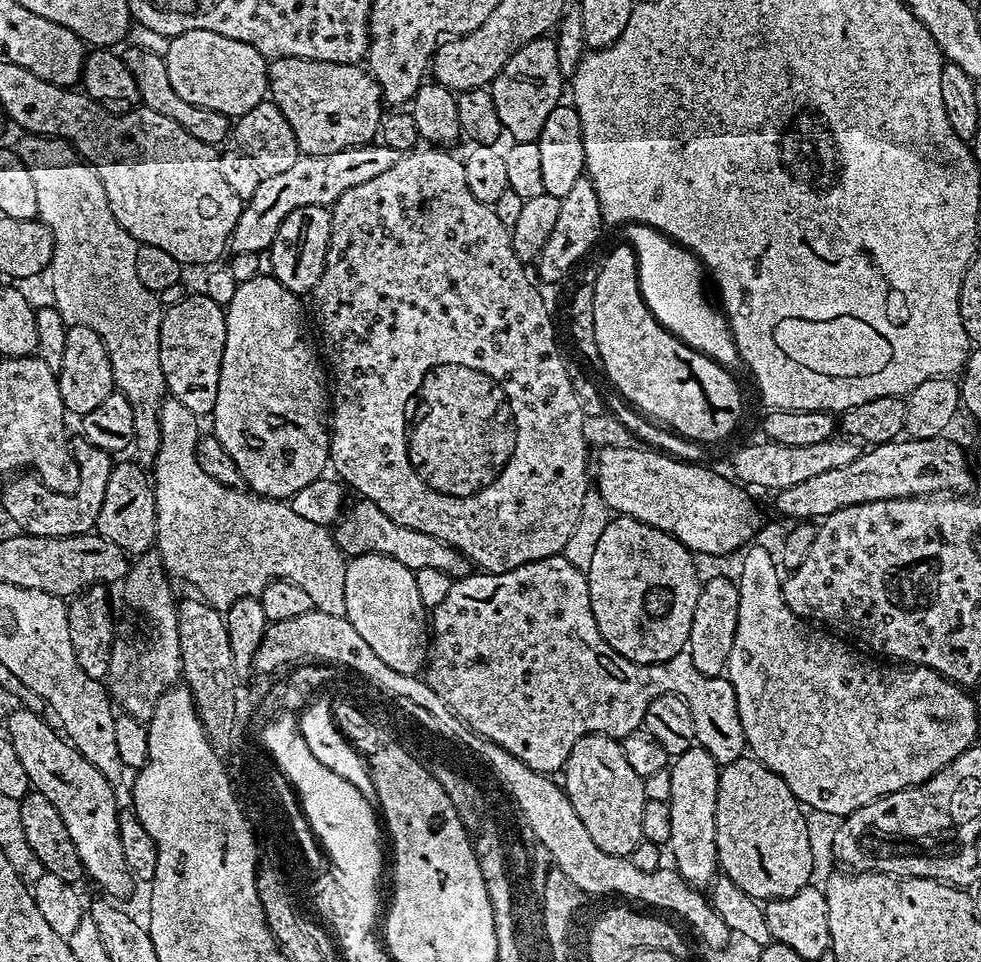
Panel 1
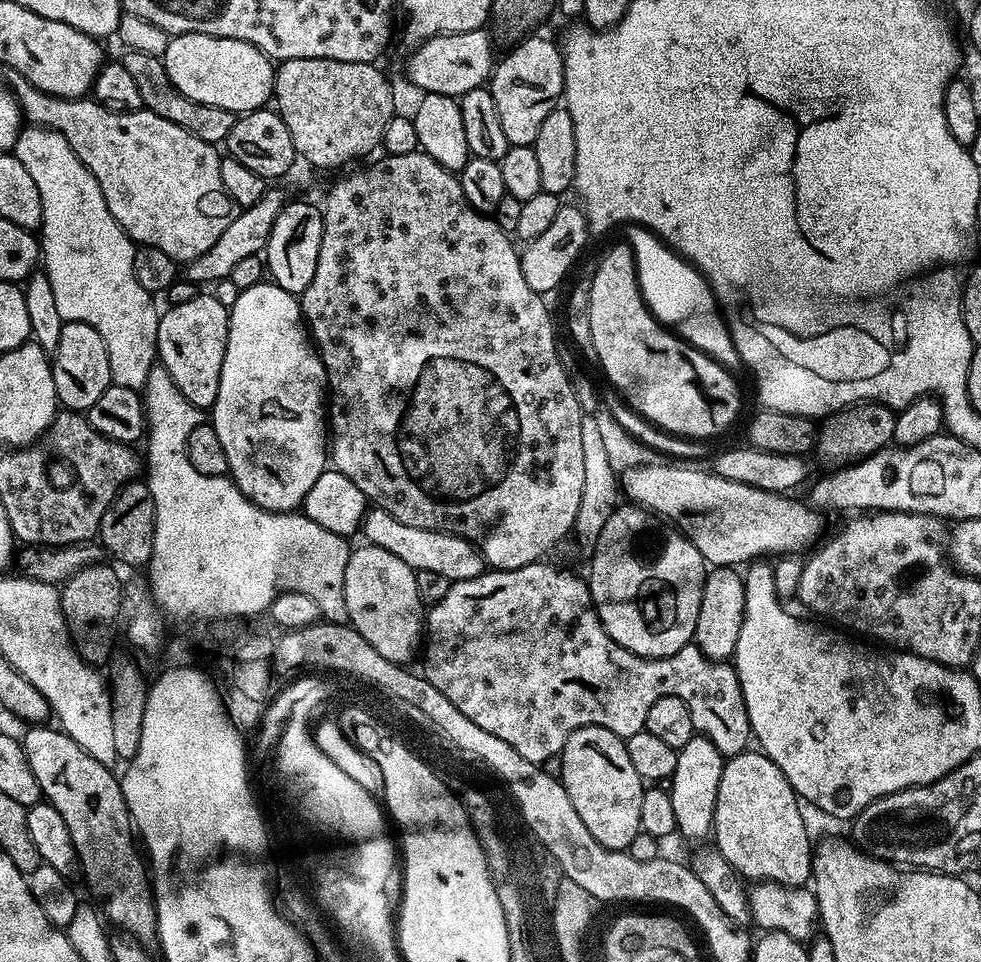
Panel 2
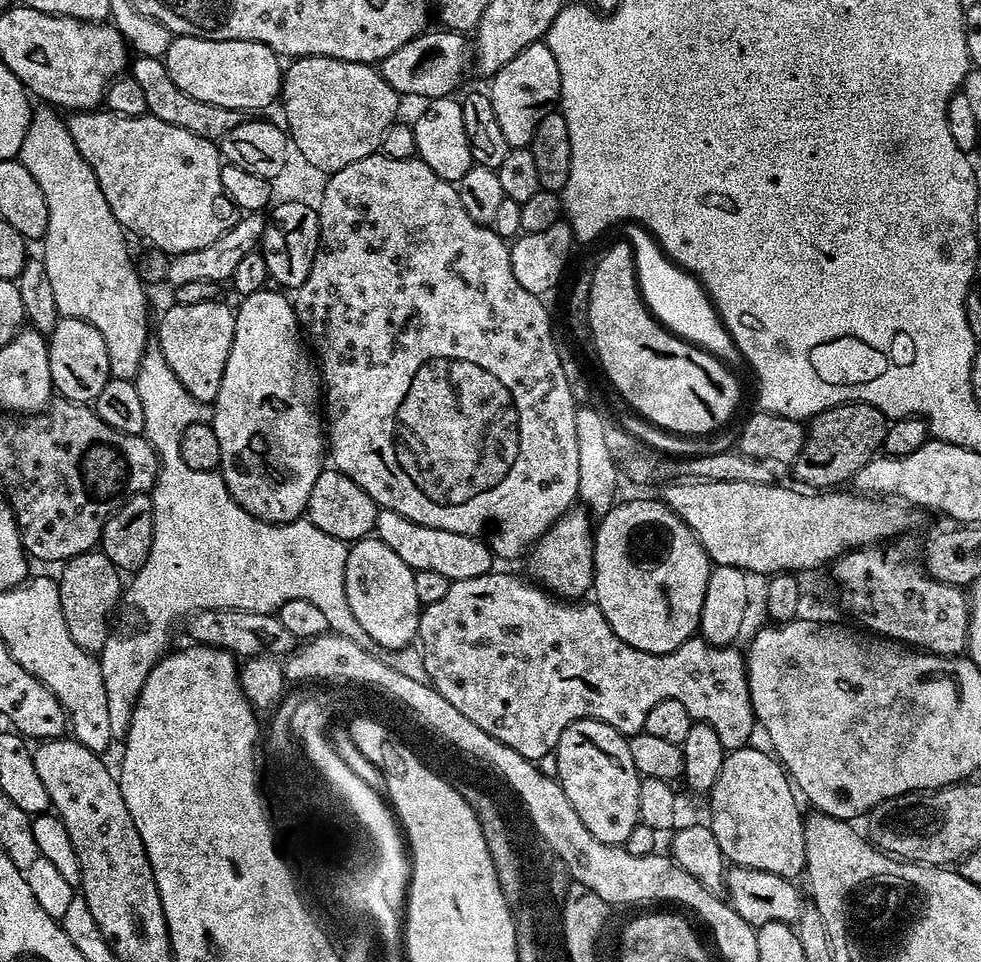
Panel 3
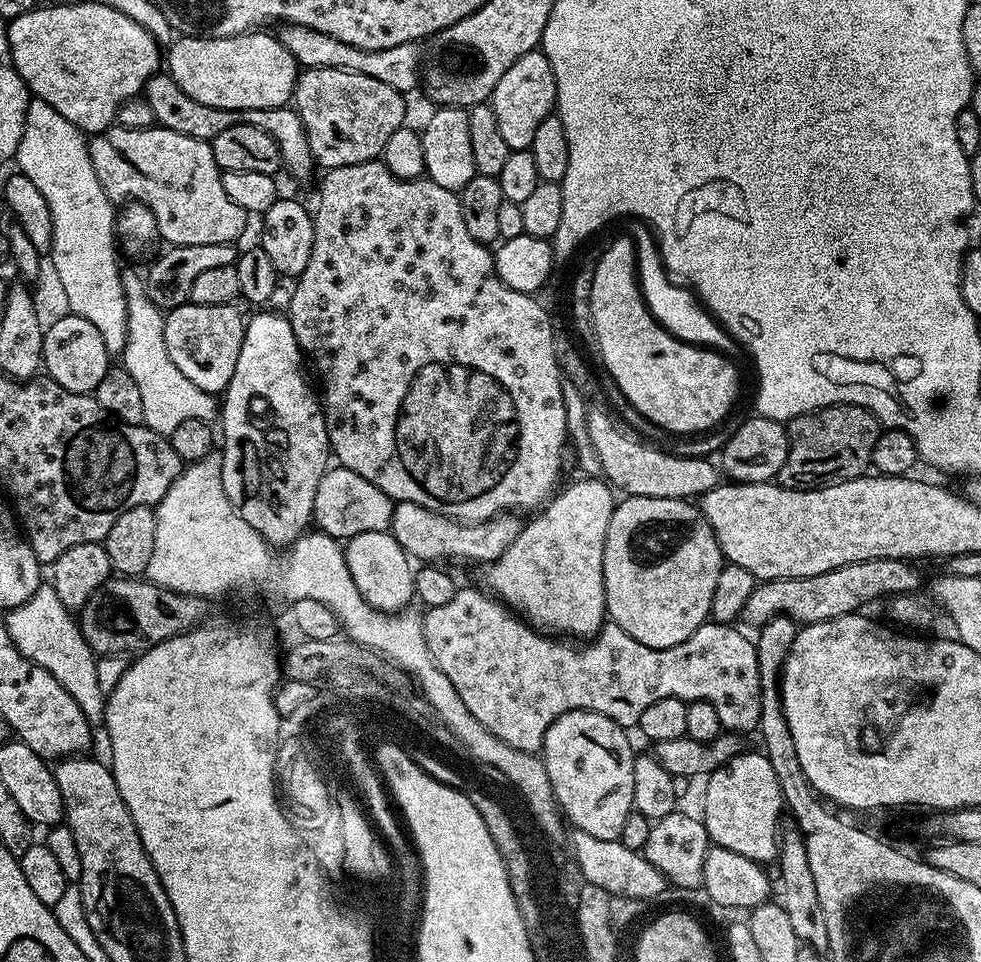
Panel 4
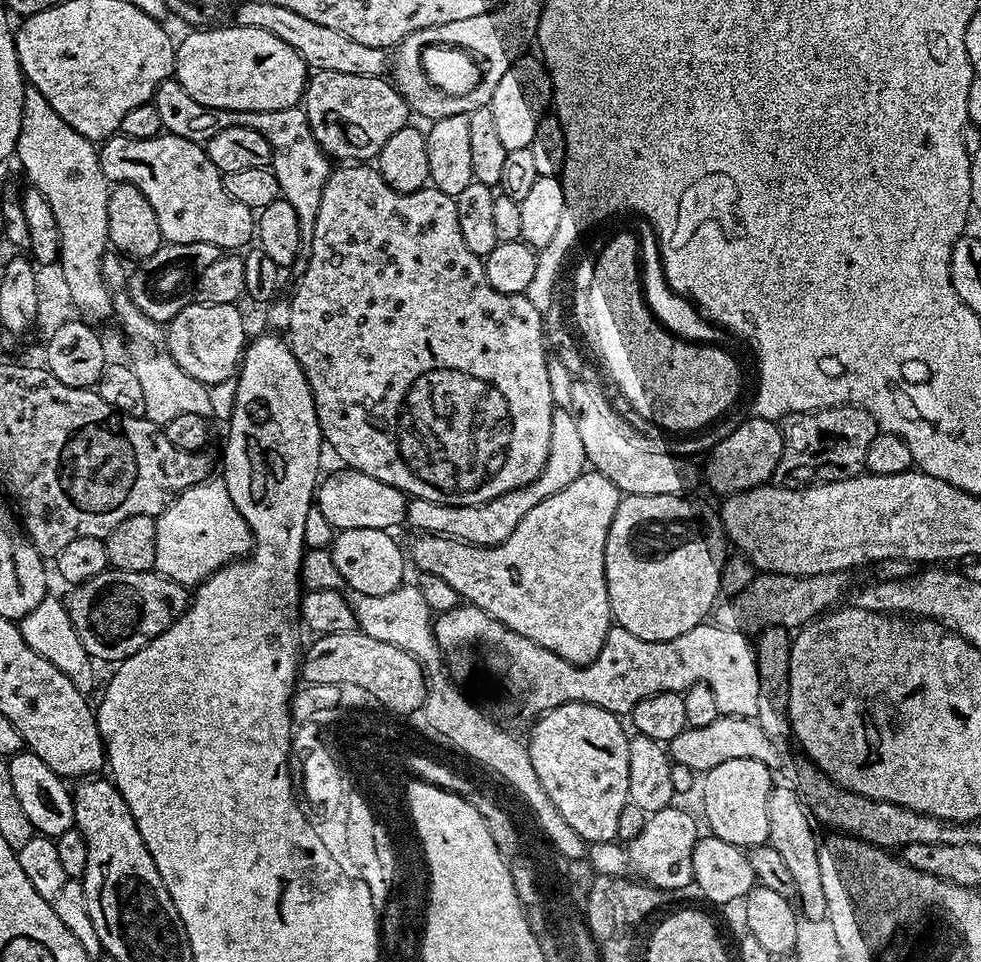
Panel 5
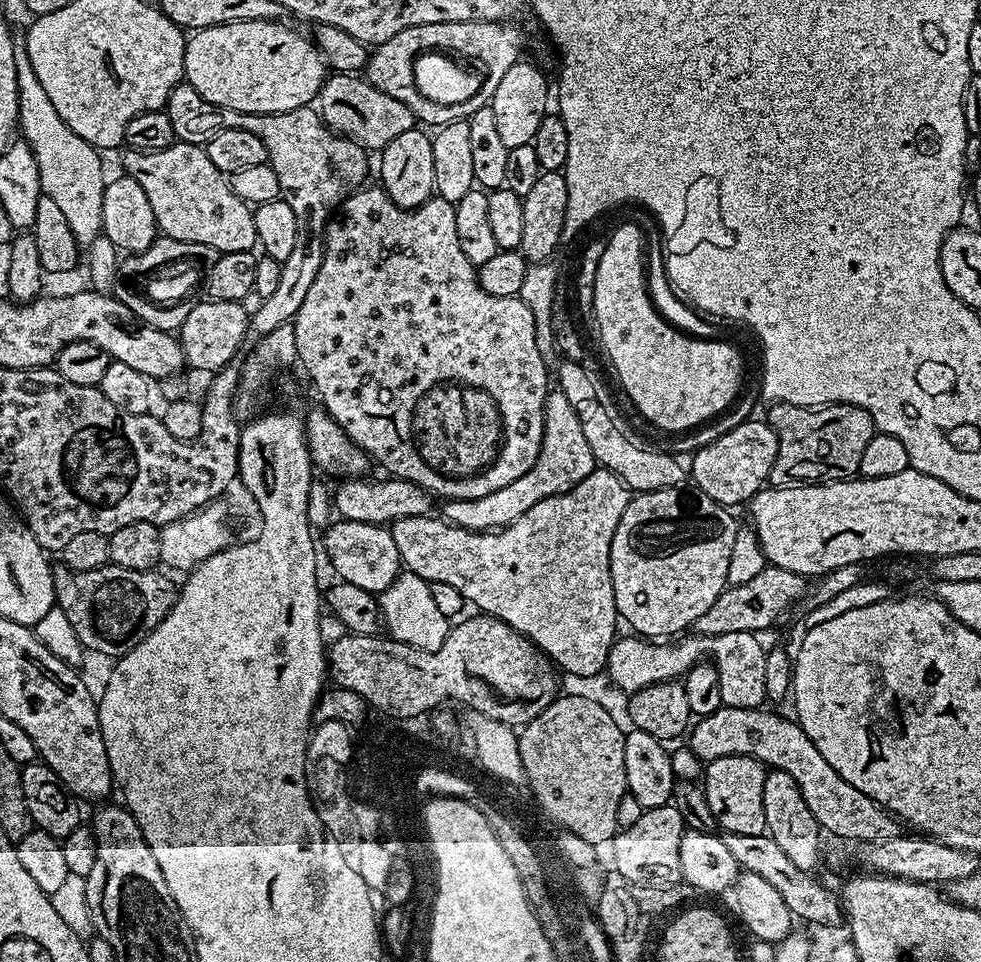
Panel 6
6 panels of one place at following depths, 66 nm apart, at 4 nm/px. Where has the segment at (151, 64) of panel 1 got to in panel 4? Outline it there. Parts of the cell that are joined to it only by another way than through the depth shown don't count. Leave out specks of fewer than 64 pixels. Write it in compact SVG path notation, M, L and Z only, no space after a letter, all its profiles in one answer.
M167 74L149 75L148 81L144 84L142 99L150 102L150 110L154 110L154 118L159 127L210 142L218 138L222 130L230 130L230 126L239 124L258 126L258 130L266 130L266 134L270 134L270 138L274 138L274 142L280 147L280 159L285 169L289 168L296 176L304 176L314 168L312 153L308 150L308 139L295 107L215 108L206 106L206 102L198 102L198 98L190 98L190 94L186 94L186 90L182 90L182 86L178 86L178 82L174 82L174 78Z

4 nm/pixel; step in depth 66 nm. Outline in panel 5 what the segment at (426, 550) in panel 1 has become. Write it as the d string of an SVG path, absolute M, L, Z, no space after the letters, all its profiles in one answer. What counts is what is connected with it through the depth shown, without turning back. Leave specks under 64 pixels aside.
M557 407L550 420L550 454L546 458L546 466L534 482L522 486L518 490L510 490L498 498L485 504L474 506L450 506L435 504L415 498L408 501L407 527L417 528L415 531L430 536L448 536L452 540L461 540L467 544L478 546L494 546L506 542L510 534L514 534L514 526L538 506L550 494L558 494L558 490L566 490L574 478L578 478L589 467L586 449L582 447L582 438L578 434L578 422L571 411Z

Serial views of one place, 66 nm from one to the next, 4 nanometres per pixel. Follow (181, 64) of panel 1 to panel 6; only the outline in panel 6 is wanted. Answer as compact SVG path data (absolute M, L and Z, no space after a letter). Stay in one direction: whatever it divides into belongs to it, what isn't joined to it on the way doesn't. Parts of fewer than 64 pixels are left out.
M255 20L254 22L230 22L229 24L212 24L209 28L195 29L187 37L184 45L184 75L183 79L199 96L206 98L206 102L215 108L229 108L239 112L289 112L299 108L307 108L319 97L320 87L326 79L326 61L320 55L320 49L311 39L299 36L292 28L287 28L287 23L278 20Z

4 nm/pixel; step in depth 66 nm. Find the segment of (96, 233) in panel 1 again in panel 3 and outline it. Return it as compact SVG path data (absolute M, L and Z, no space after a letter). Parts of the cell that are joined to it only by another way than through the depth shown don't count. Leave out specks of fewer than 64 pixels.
M37 107L33 111L18 158L24 163L26 170L30 170L34 182L38 182L42 194L46 194L48 225L42 241L42 259L61 317L73 316L74 319L85 320L94 326L106 342L111 375L118 380L135 381L144 352L150 347L148 300L144 297L146 288L136 272L133 253L128 253L128 244L124 241L125 229L114 218L98 186L98 178L94 178L94 170L90 170L82 154L78 154L78 146L74 146L74 138L70 138L65 117L51 107Z

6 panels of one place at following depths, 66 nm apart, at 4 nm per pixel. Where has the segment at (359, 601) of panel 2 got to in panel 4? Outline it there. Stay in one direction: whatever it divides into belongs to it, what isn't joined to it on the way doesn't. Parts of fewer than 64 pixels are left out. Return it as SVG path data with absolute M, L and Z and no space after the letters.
M367 531L366 534L352 536L345 543L344 557L351 580L372 608L395 614L403 611L415 597L413 590L413 565L411 559L392 534L380 531Z

